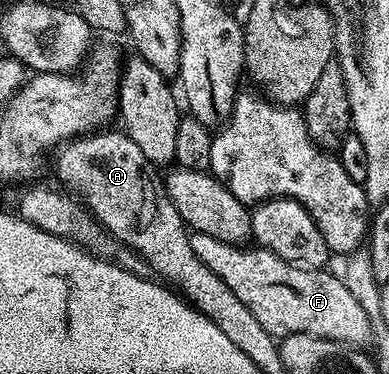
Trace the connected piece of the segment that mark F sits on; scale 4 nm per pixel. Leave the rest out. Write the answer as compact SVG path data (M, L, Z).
M193 232L189 242L199 262L231 286L235 298L239 298L239 302L255 314L259 326L263 326L263 330L270 332L274 338L307 334L348 344L351 348L364 349L372 345L369 316L351 295L351 290L347 290L340 275L332 276L329 270L296 268L266 248L219 242L219 238L211 238L202 232Z

